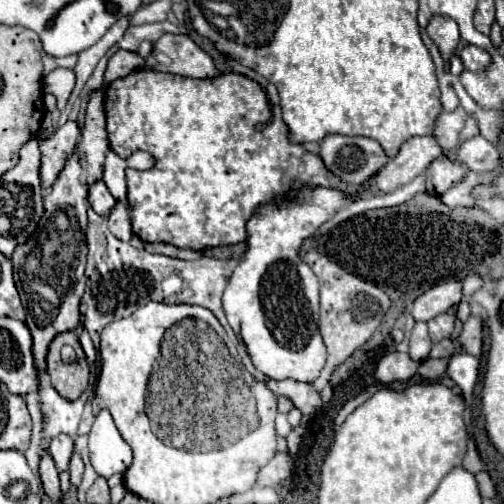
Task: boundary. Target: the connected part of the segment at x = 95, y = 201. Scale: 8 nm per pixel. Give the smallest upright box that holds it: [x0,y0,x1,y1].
[88,181,116,217]

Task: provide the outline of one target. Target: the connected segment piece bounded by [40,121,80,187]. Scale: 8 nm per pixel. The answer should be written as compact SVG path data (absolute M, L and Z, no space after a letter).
M66 121L62 127L58 127L58 131L52 137L40 143L42 187L50 187L58 179L58 173L66 165L66 157L70 157L70 153L74 153L74 145L78 145L78 137L80 137L80 129L76 121Z

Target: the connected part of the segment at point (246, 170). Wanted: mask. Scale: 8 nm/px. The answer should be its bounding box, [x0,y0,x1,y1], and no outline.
[104,69,362,251]

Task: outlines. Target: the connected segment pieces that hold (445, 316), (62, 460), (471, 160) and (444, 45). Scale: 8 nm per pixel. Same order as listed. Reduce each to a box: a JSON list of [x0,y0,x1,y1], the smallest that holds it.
[[428,311,456,343],[50,433,74,471],[456,135,500,173],[426,17,460,61]]

